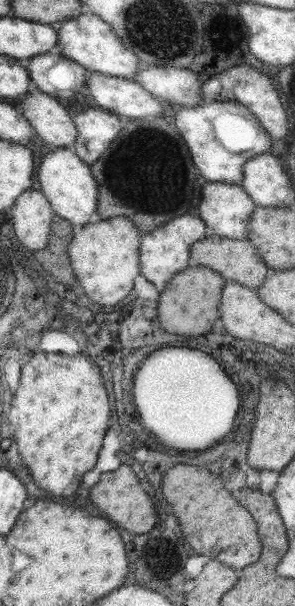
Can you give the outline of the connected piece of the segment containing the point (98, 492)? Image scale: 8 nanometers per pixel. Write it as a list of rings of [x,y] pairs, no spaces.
[[[124,464],[118,470],[100,476],[100,482],[96,486],[92,486],[92,490],[90,490],[90,500],[92,500],[94,508],[104,510],[108,520],[112,520],[114,524],[124,528],[126,532],[144,534],[156,524],[154,508],[152,508],[150,500],[148,500],[146,492],[140,488],[140,482],[132,474],[132,470],[128,466],[124,466]]]

